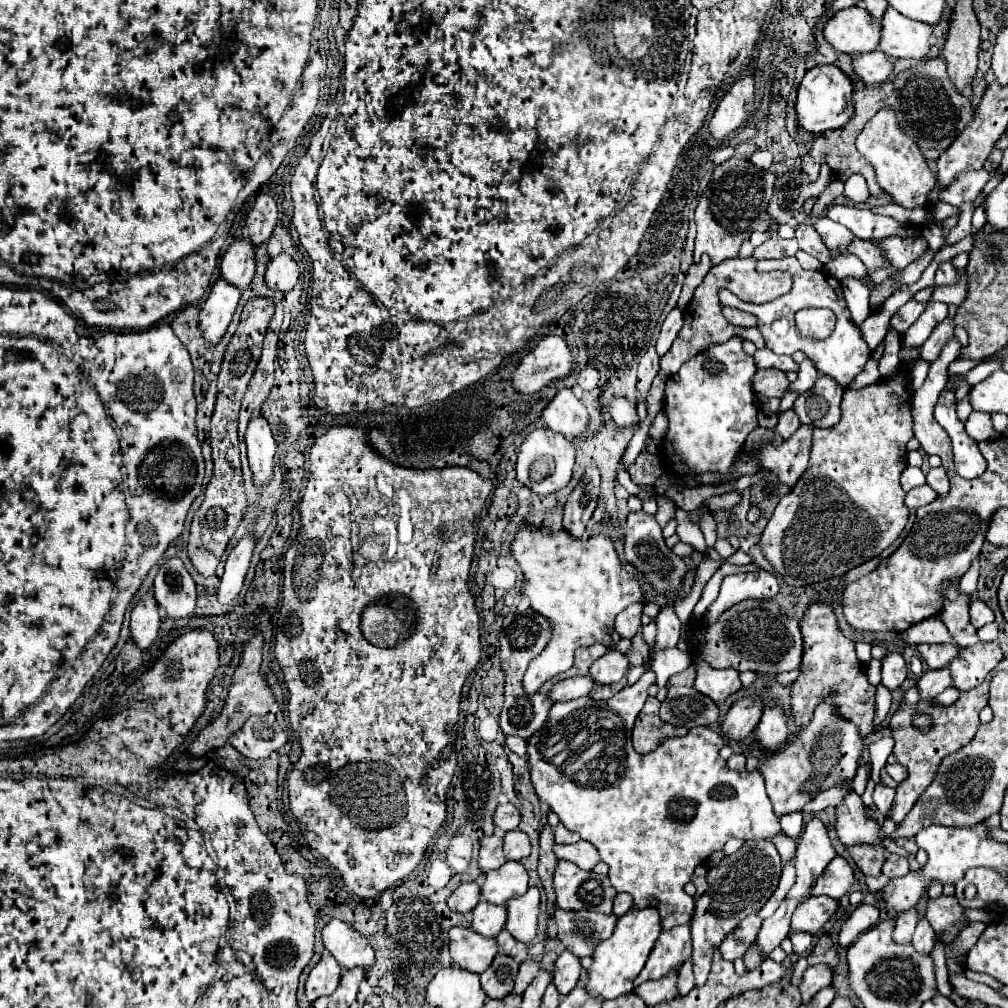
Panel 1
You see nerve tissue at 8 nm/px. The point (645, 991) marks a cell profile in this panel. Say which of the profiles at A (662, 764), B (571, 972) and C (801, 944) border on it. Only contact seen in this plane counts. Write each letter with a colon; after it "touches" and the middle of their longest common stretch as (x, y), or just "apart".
A: touches (656, 979)
B: apart
C: apart

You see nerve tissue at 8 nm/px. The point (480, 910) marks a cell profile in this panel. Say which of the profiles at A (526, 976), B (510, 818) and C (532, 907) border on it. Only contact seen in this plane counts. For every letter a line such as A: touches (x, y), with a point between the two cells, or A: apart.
A: apart
B: apart
C: touches (506, 916)

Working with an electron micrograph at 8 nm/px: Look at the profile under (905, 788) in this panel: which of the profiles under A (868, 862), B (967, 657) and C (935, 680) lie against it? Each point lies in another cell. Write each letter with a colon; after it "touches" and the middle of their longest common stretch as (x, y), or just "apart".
A: apart
B: touches (977, 685)
C: touches (927, 698)

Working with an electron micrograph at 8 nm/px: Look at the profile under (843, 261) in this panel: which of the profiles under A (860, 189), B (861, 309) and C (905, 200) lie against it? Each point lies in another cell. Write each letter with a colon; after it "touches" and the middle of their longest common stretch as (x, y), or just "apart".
A: apart
B: touches (857, 279)
C: apart

